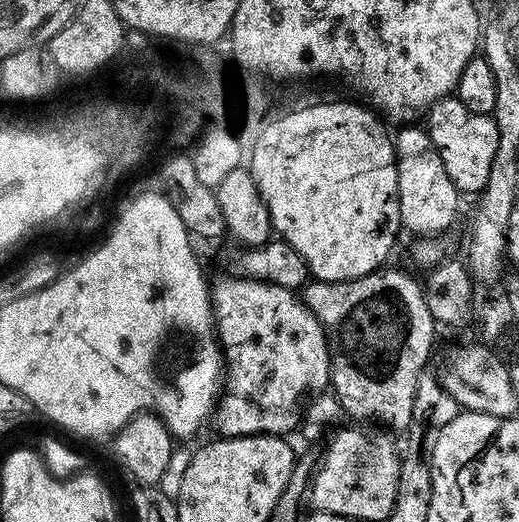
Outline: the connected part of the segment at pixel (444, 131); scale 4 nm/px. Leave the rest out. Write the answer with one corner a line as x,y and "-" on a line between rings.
452,95
430,106
426,117
425,128
441,155
441,163
445,163
445,171
449,171
449,179
453,179
460,194
482,193
489,179
489,167
493,167
493,155
497,155
497,123
494,116
469,111
458,96

